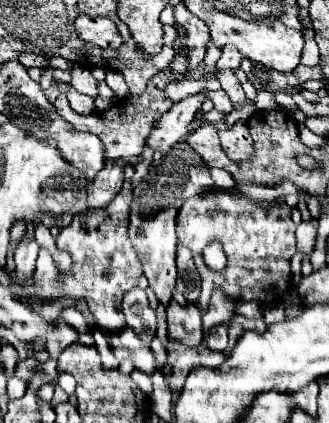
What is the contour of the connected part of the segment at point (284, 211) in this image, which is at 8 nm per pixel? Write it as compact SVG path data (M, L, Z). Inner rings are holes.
M211 189L203 196L195 195L185 201L175 219L178 242L191 249L201 275L201 295L195 301L195 307L205 313L209 307L209 297L217 289L229 299L259 301L265 307L277 305L293 285L289 263L297 249L291 207L287 203L277 203L271 211L263 211L242 193L234 196L240 199L240 203L228 203L227 196L232 197L232 194L218 189ZM211 241L219 241L227 253L227 267L223 271L213 271L203 263L203 249Z

